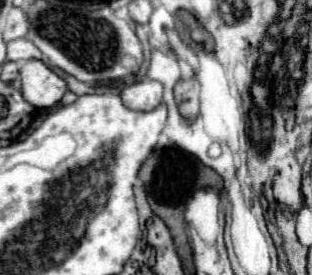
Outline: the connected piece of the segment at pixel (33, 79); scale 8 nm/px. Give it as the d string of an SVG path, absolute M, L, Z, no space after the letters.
M25 60L19 72L23 82L23 96L35 108L51 108L59 104L67 90L65 80L41 60Z

